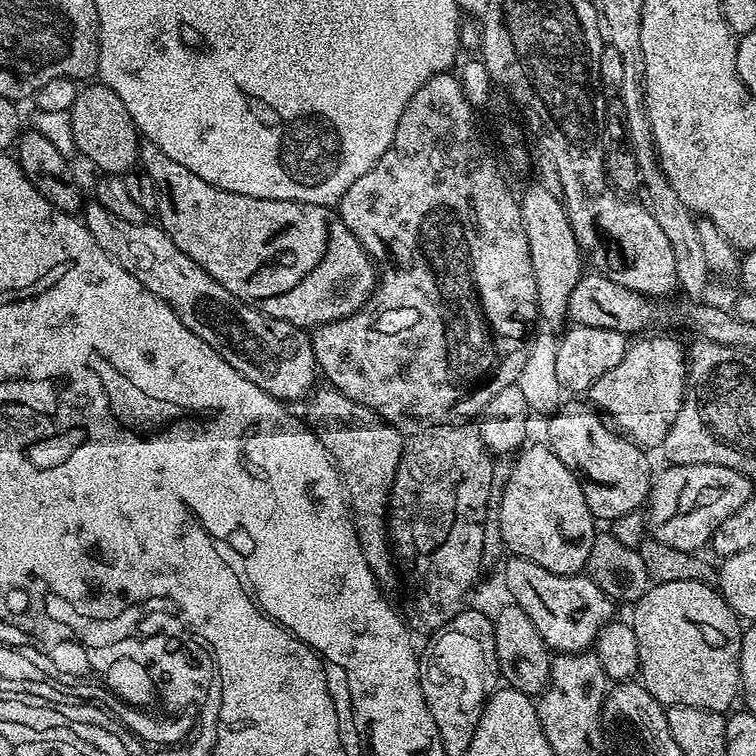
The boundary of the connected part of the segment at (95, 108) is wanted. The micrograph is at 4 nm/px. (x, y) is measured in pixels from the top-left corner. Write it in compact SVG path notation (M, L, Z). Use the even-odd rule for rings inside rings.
M92 82L81 87L71 110L76 151L104 174L123 174L137 167L142 137L130 118L130 110L122 106L122 98L103 82Z

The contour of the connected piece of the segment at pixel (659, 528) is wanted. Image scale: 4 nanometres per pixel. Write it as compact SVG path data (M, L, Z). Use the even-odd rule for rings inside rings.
M713 463L670 464L667 467L657 478L655 475L644 513L649 537L676 550L697 553L702 550L700 548L706 548L718 526L740 510L754 494L753 481L730 467L715 466Z

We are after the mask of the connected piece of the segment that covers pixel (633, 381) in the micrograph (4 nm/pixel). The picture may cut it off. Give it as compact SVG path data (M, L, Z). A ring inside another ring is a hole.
M648 334L637 339L637 344L629 343L622 362L614 370L606 370L586 393L593 409L603 413L623 435L645 450L663 445L688 390L686 348L664 335L668 334Z

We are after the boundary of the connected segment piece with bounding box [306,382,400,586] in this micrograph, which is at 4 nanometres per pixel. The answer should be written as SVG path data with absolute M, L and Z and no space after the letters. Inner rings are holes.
M324 382L307 397L307 423L316 437L326 446L344 482L346 499L352 513L352 523L362 546L362 554L374 574L376 583L385 586L393 581L392 568L388 561L387 545L384 545L383 520L381 520L381 501L392 471L396 466L400 444L392 424L387 424L374 410L346 398L338 389Z

